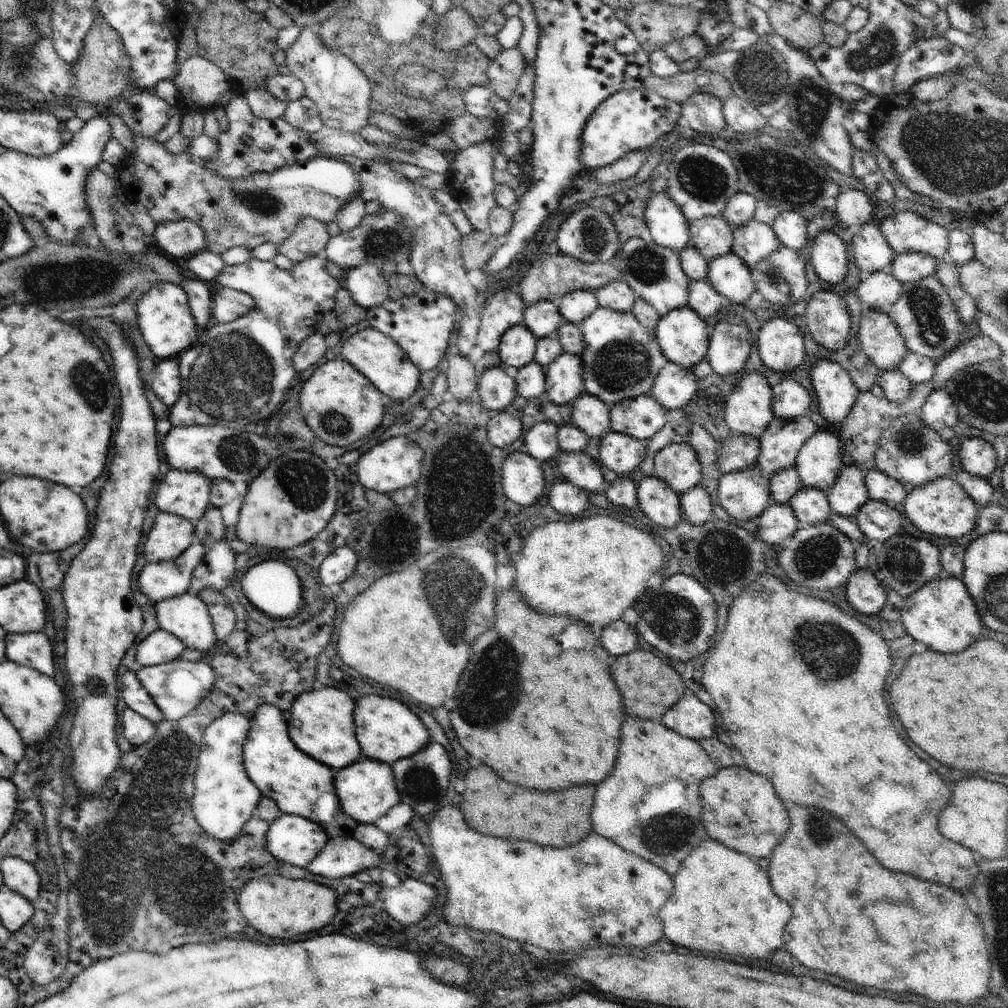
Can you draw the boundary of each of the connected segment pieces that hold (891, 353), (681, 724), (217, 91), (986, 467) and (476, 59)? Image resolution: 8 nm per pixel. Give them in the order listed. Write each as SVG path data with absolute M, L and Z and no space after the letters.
M865 309L856 329L858 346L880 372L899 369L908 354L905 340L888 313Z
M687 691L668 709L661 723L693 741L707 739L714 734L712 710L691 691Z
M199 55L181 63L172 82L178 90L179 99L196 106L198 110L214 108L220 96L230 89L226 74L216 64Z
M969 437L956 450L960 464L969 474L990 478L997 468L997 455L994 448L982 438Z
M474 43L464 46L456 58L456 71L445 80L445 86L465 93L472 86L489 86L487 70L491 60Z

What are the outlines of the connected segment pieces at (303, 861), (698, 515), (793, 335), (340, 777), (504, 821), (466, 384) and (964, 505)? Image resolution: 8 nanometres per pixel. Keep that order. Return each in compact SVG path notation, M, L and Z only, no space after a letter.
M282 814L270 823L268 852L280 862L307 866L326 846L329 836L317 823L295 814Z
M698 484L680 495L683 518L692 526L704 526L713 517L713 503L704 488Z
M775 318L762 325L755 337L759 356L772 372L790 372L804 360L804 338L792 320Z
M362 757L335 774L336 794L342 810L357 824L374 824L400 802L391 765Z
M488 766L468 770L464 778L465 790L458 797L459 805L470 828L485 835L502 836L510 840L530 840L552 848L566 848L576 844L593 829L590 810L596 788L582 784L566 792L536 792L500 780Z
M448 356L450 367L447 375L448 397L464 402L473 395L478 388L479 380L476 378L474 365L464 356Z
M951 474L928 482L920 488L910 488L903 503L908 520L922 532L939 538L958 540L974 531L980 514L972 498Z

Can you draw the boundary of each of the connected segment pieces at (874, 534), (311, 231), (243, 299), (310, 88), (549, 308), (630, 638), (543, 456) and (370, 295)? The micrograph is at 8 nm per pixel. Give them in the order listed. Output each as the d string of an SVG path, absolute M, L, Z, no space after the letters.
M867 501L857 513L856 522L867 541L876 540L884 543L902 531L899 512L880 501Z
M307 218L301 220L292 236L279 246L279 254L298 264L317 256L330 240L327 224Z
M232 288L219 289L212 300L212 317L209 321L211 326L238 320L240 316L246 316L256 308L256 302L252 300L252 296Z
M308 27L303 28L296 42L285 52L284 65L304 82L306 97L316 104L323 125L352 133L359 133L367 125L372 114L370 100L373 84L352 60L326 48Z
M541 300L524 310L522 324L528 327L536 338L541 339L556 334L565 322L555 302Z
M621 618L614 624L608 624L608 628L604 628L602 636L600 636L602 646L616 658L638 648L637 640L638 635L635 628Z
M552 422L536 424L524 438L526 454L538 462L554 459L558 456L559 446L557 431L559 428Z
M364 261L356 268L348 269L345 274L343 286L350 292L352 299L356 304L362 306L366 311L370 308L376 308L380 304L384 304L389 298L387 277L384 276L383 270L371 261Z

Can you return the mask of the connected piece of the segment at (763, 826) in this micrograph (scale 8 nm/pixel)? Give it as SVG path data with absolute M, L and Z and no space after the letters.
M732 765L720 769L700 783L699 793L701 823L709 838L756 860L770 858L790 826L790 816L782 800L774 794L770 780L746 768Z

